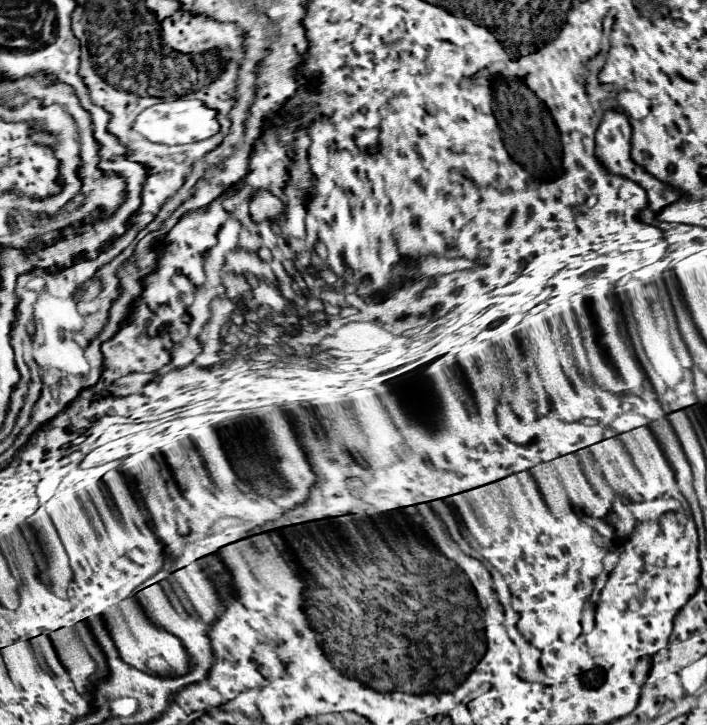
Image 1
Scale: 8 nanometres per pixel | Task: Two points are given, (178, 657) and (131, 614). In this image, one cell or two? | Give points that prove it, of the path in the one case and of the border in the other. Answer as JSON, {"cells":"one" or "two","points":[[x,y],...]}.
{"cells":"one","points":[[152,642]]}

